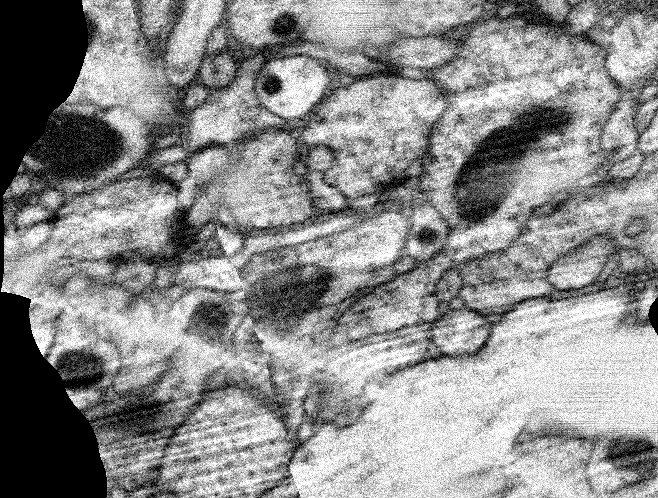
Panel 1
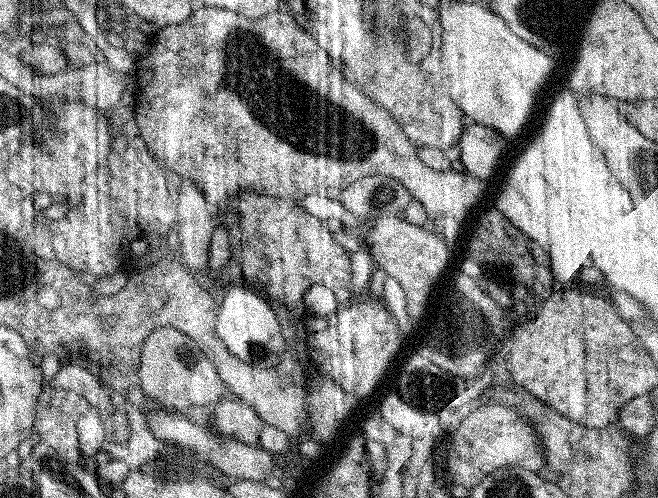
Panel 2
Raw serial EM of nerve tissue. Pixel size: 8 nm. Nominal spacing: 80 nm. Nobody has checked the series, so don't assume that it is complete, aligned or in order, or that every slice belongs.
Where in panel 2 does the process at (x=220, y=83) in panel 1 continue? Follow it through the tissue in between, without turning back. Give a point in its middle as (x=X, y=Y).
(x=242, y=418)

